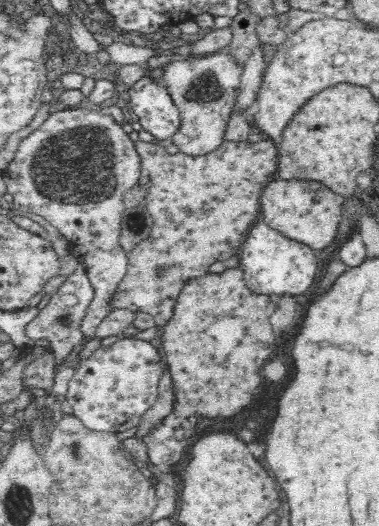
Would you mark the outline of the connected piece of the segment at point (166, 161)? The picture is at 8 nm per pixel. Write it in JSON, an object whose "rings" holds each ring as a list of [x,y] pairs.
{"rings":[[[273,140],[257,141],[224,141],[215,151],[207,155],[189,155],[179,152],[171,155],[161,145],[153,141],[135,143],[141,156],[142,169],[149,175],[149,185],[143,190],[143,207],[153,215],[155,225],[143,243],[139,243],[133,251],[127,253],[128,271],[117,287],[117,293],[111,299],[114,309],[129,309],[150,313],[157,328],[173,317],[177,297],[189,279],[197,279],[207,275],[209,267],[217,261],[227,261],[237,255],[241,243],[245,241],[249,229],[261,211],[261,191],[273,173],[277,173],[277,144]]]}

